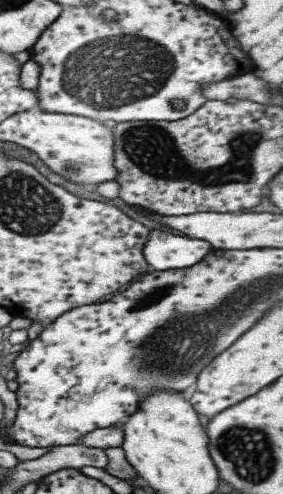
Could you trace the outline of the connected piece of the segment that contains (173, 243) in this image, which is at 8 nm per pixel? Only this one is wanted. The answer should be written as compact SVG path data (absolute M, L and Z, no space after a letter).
M149 230L147 242L143 244L143 258L155 270L169 270L169 268L185 268L193 266L201 260L211 246L203 240L193 240L187 236L175 236L171 232Z

